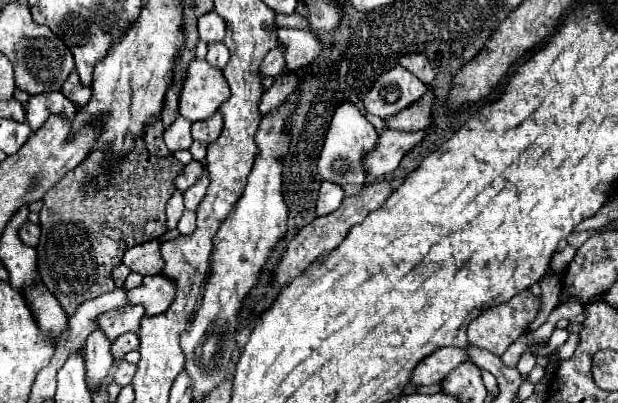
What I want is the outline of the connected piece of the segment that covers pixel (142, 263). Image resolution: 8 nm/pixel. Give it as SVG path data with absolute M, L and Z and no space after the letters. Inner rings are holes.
M159 239L135 245L135 247L125 251L123 263L131 271L137 271L141 275L159 275L161 269L163 269L163 259L161 259L161 253L159 253L159 245L161 245ZM129 253L131 253L131 257L129 257Z

